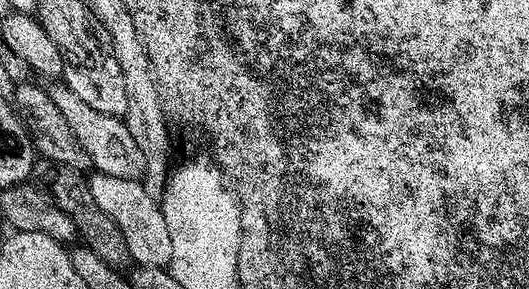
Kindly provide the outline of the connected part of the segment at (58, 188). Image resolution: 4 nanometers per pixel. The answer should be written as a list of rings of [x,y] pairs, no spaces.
[[[39,158],[34,164],[33,178],[43,193],[52,197],[52,201],[56,201],[56,205],[60,205],[60,209],[64,209],[64,213],[68,213],[68,217],[72,217],[78,230],[78,239],[85,246],[93,249],[109,267],[122,269],[125,268],[125,263],[131,262],[128,245],[124,241],[120,229],[112,221],[112,217],[101,211],[96,205],[96,201],[92,197],[90,180],[83,172],[72,169],[68,165],[54,163],[50,159]]]

